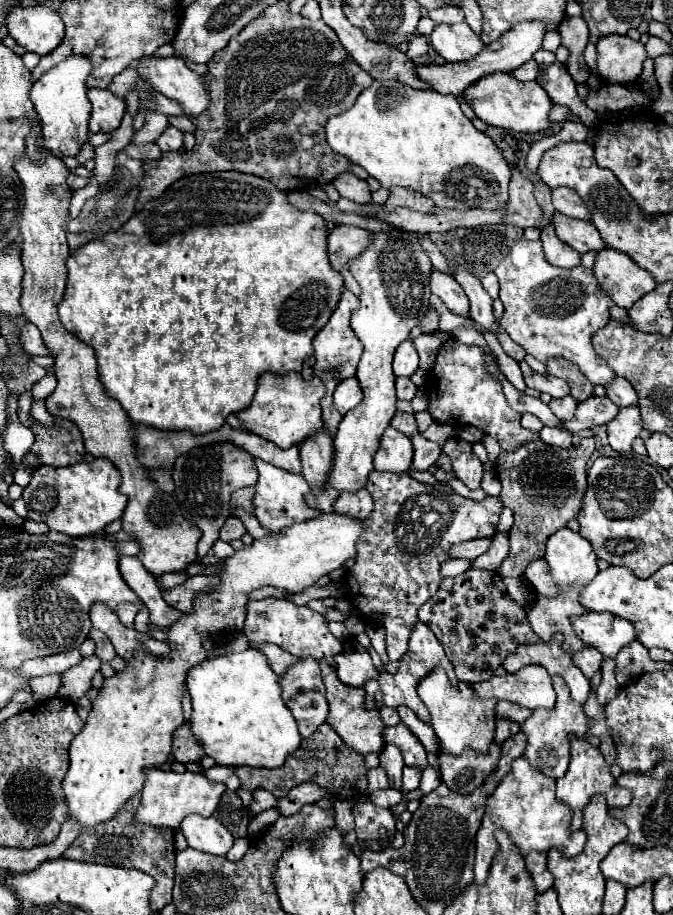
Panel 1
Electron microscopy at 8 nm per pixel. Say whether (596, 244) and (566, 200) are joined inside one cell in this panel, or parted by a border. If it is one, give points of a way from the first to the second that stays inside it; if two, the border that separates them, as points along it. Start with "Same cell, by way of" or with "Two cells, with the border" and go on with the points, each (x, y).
Two cells, with the border (556, 211), (560, 212), (560, 214), (564, 214), (564, 216), (569, 216), (570, 218), (577, 218), (580, 220), (590, 221)

